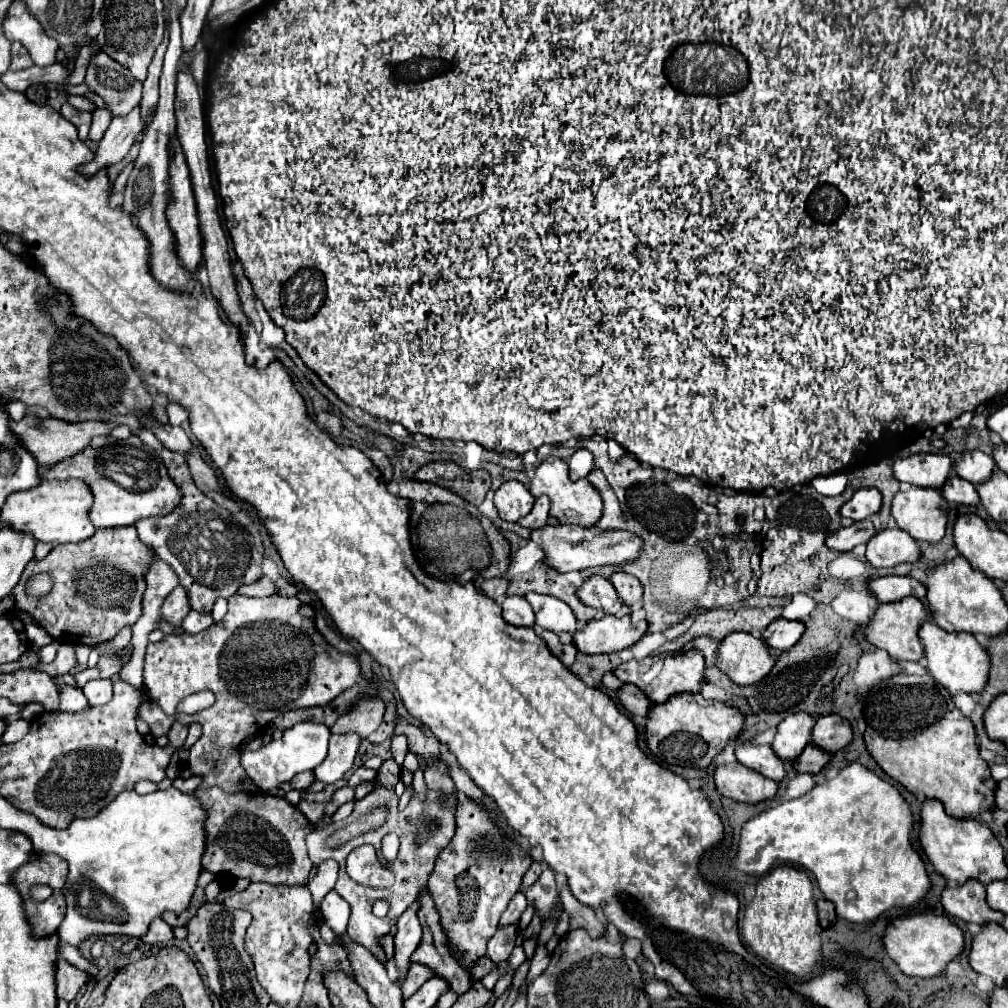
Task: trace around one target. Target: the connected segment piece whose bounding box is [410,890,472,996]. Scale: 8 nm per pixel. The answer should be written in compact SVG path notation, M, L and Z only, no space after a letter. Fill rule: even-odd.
M428 890L420 892L420 904L422 906L418 910L418 918L422 924L422 942L410 960L418 960L418 962L434 968L438 976L448 980L448 984L456 992L456 996L462 996L472 988L472 980L460 968L460 964L450 956L450 952L444 944L444 932L440 932L438 912L432 904L432 898L428 896Z

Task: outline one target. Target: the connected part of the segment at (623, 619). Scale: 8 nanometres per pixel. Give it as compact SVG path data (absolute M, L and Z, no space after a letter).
M630 614L604 616L602 620L590 622L584 630L578 630L574 634L574 644L584 654L610 654L636 644L646 632L646 620L634 622Z

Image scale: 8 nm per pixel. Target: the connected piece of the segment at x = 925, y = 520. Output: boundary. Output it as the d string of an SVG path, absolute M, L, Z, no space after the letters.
M908 488L894 496L892 518L918 542L940 542L946 534L950 506L934 488Z

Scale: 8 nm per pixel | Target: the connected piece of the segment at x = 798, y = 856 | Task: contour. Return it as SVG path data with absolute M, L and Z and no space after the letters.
M852 762L832 780L816 784L808 794L782 802L742 826L736 868L744 874L764 874L778 864L792 864L810 870L818 886L836 906L836 914L848 922L874 922L890 908L910 908L932 888L924 860L912 846L914 816L902 794L886 780L858 762Z

